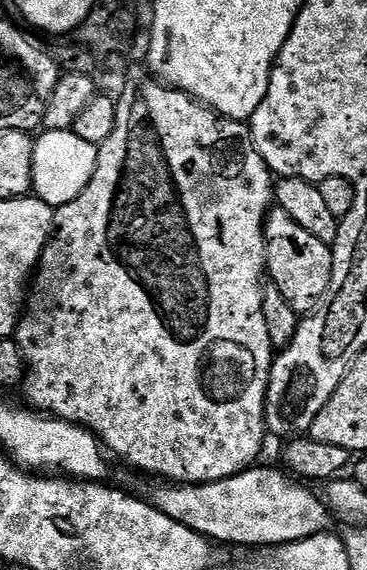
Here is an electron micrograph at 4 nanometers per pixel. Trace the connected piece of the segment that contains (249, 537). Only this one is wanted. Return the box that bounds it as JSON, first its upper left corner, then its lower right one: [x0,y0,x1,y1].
[136,466,330,549]

